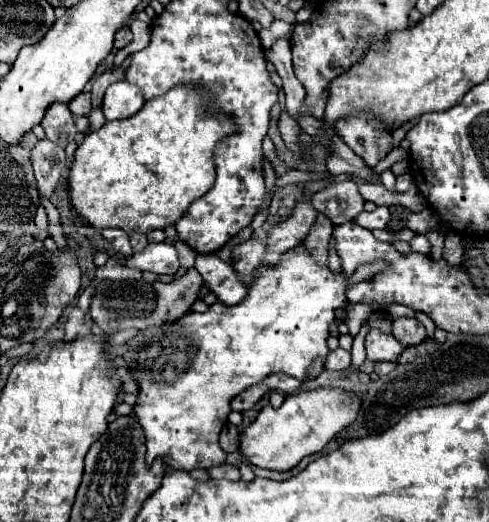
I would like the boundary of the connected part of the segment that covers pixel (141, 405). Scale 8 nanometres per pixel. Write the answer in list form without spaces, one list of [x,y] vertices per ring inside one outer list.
[[[298,246],[298,250],[288,250],[288,254],[284,254],[284,258],[280,258],[278,264],[270,266],[270,268],[260,268],[256,270],[254,274],[254,282],[248,286],[248,298],[244,298],[244,302],[236,304],[236,306],[224,306],[220,302],[212,304],[206,312],[198,314],[198,312],[188,312],[184,314],[182,318],[174,320],[174,322],[166,322],[162,326],[152,326],[148,330],[142,330],[138,334],[134,334],[128,342],[126,342],[126,350],[122,354],[122,360],[124,360],[124,366],[130,370],[130,376],[138,382],[140,386],[140,392],[138,392],[138,400],[134,404],[134,414],[138,418],[138,424],[142,426],[144,430],[144,438],[146,438],[146,462],[150,464],[154,458],[162,458],[164,464],[168,464],[170,468],[176,468],[176,470],[194,470],[194,468],[212,468],[212,466],[220,466],[226,462],[226,452],[220,448],[218,444],[218,436],[220,436],[220,430],[222,426],[228,422],[228,412],[230,412],[230,400],[246,390],[248,386],[252,384],[258,384],[262,382],[268,374],[272,372],[284,372],[288,376],[294,376],[298,378],[300,382],[306,380],[306,370],[310,366],[310,362],[314,358],[326,358],[328,356],[328,346],[326,346],[326,338],[328,338],[328,326],[334,318],[334,310],[336,308],[344,308],[348,306],[348,298],[346,298],[346,288],[352,286],[352,284],[358,284],[358,282],[364,282],[364,280],[370,280],[374,274],[378,274],[380,270],[384,270],[386,262],[384,260],[376,260],[372,264],[364,264],[360,266],[350,278],[344,276],[344,274],[332,274],[326,266],[318,266],[314,262],[314,258],[308,254],[308,250],[304,246]]]

